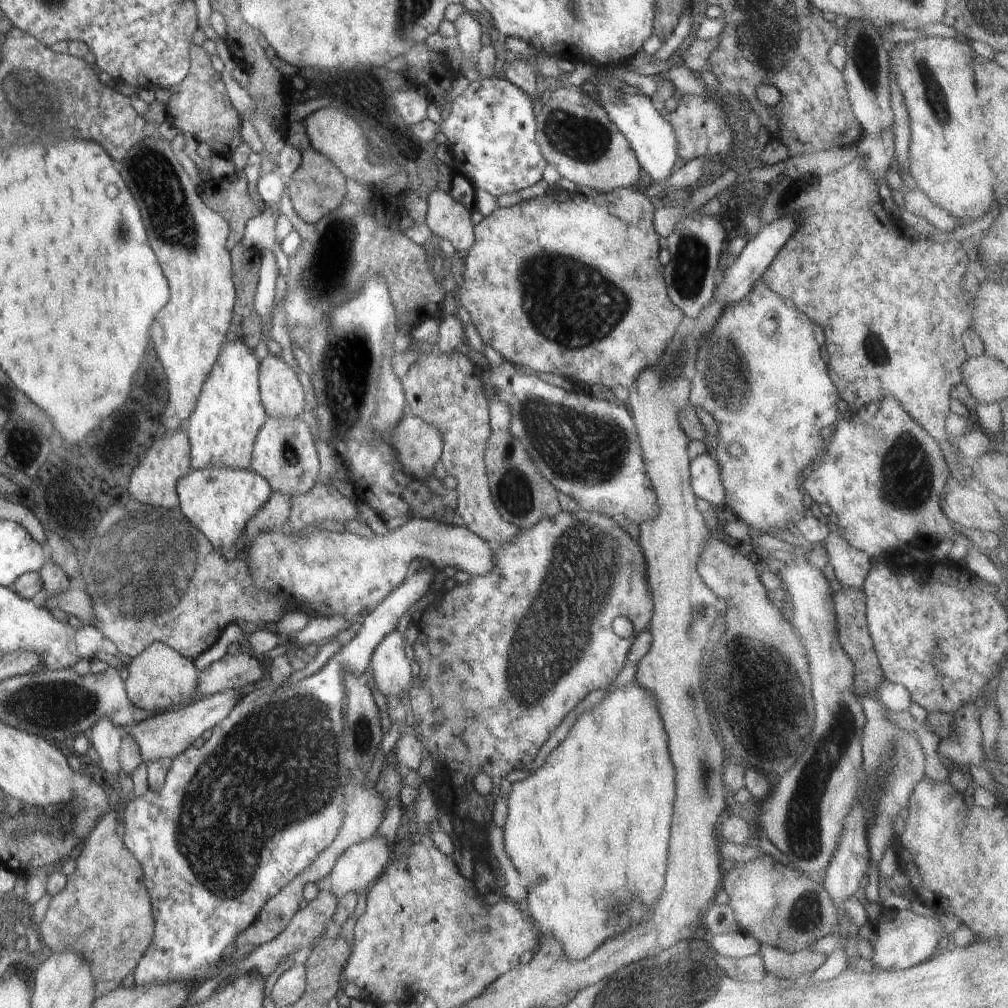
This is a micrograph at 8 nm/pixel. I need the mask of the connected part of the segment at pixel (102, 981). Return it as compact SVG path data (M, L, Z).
M108 811L106 816L99 820L98 826L87 836L83 847L76 856L76 872L68 878L64 890L52 897L47 913L43 919L43 941L48 949L54 952L64 953L70 951L86 958L92 968L94 980L96 980L96 996L108 995L118 984L128 976L128 972L134 972L138 960L148 950L153 942L155 918L153 905L149 891L146 888L141 864L137 857L125 845L122 836L116 831L116 824L120 813Z

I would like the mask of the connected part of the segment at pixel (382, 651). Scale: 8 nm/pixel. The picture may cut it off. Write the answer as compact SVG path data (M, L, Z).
M402 629L388 633L371 656L370 670L377 690L385 697L402 697L411 688L412 661L404 653Z

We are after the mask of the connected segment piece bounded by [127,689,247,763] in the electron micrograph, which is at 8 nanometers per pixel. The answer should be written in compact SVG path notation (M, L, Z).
M225 690L211 697L198 699L174 711L164 711L154 715L152 718L142 719L140 723L127 730L127 736L137 742L144 762L160 761L169 763L177 756L180 756L181 752L192 746L192 742L199 736L202 736L203 732L221 723L230 714L232 707L242 698L246 691Z

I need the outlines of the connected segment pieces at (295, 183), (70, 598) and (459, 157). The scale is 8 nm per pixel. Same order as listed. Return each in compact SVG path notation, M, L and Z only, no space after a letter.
M306 148L302 152L301 165L288 181L289 199L296 216L308 224L316 224L320 219L336 210L346 196L346 178L338 167L321 152Z
M80 584L72 585L66 592L57 594L55 597L48 595L44 607L60 608L62 612L74 614L84 625L92 625L95 620L95 608L91 596Z
M503 75L466 82L459 87L440 123L441 132L448 138L446 146L452 154L452 168L464 175L476 190L488 191L497 199L543 179L547 162L534 140L532 100Z

